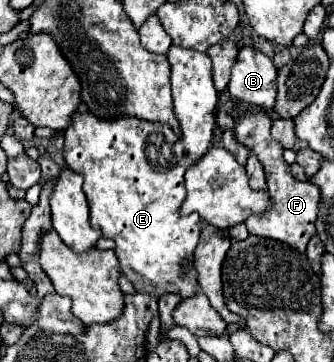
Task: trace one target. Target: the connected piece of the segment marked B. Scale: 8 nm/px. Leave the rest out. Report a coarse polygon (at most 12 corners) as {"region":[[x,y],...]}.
{"region":[[242,47],[228,93],[270,111],[276,77],[270,57]]}

